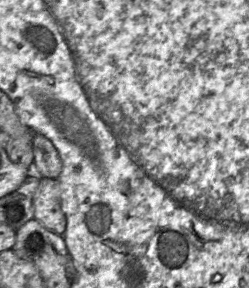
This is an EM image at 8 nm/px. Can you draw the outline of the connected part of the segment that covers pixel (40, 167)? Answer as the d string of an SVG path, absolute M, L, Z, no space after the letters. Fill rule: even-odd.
M33 134L33 171L40 177L57 179L62 161L53 143L45 136Z

